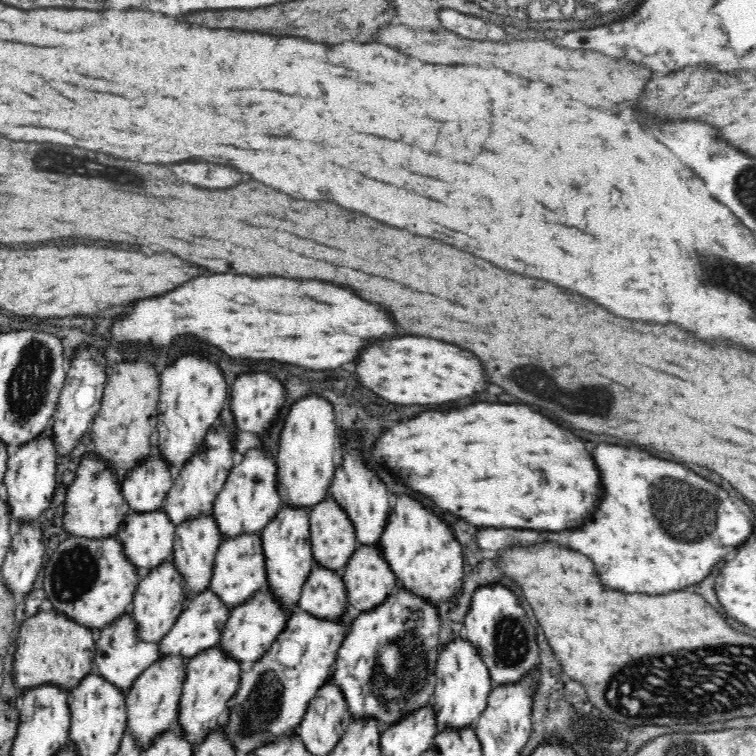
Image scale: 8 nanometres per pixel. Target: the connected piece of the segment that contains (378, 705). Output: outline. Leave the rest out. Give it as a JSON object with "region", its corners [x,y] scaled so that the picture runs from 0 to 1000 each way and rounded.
{"region":[[[534,779],[528,780],[525,790],[516,788],[500,806],[478,810],[464,823],[460,832],[456,832],[455,845],[446,861],[437,901],[455,919],[466,952],[492,954],[497,963],[509,966],[538,952],[544,944],[566,937],[574,921],[581,869],[587,854],[582,851],[581,825],[581,813],[571,802],[541,788]]]}

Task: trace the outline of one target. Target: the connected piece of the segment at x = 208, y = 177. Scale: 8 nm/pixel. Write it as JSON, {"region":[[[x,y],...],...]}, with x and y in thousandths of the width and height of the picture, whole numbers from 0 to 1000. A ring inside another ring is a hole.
{"region":[[[241,214],[228,217],[230,230],[251,243],[265,249],[302,249],[312,246],[320,238],[320,230],[304,220],[280,220],[270,214]]]}

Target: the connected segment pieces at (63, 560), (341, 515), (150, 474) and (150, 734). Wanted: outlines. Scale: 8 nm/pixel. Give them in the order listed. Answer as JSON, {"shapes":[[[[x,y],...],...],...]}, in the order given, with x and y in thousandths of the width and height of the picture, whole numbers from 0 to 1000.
{"shapes":[[[[91,709],[58,749],[57,775],[71,808],[128,840],[157,817],[169,815],[185,766],[175,747],[164,741],[153,712],[111,716]]],[[[434,657],[433,663],[418,668],[410,675],[409,690],[409,720],[411,722],[413,738],[418,751],[443,757],[450,751],[458,751],[464,735],[472,729],[474,720],[467,705],[466,692],[460,689],[460,681]]],[[[202,602],[194,606],[193,614],[185,615],[184,620],[180,620],[160,642],[161,656],[165,667],[169,668],[171,677],[180,679],[181,683],[193,683],[212,676],[217,663],[221,661],[229,636],[229,630],[214,606],[210,603],[206,606]]],[[[234,870],[209,873],[198,886],[189,892],[165,922],[168,950],[164,966],[175,974],[177,984],[193,995],[234,959],[234,940],[239,921],[239,907],[245,897],[245,881]]]]}

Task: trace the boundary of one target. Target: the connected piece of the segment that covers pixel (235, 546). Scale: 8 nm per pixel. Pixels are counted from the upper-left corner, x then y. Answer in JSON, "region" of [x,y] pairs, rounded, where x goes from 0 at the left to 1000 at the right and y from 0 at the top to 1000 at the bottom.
{"region":[[[344,709],[317,710],[316,714],[294,714],[284,741],[284,758],[276,775],[291,799],[307,810],[327,800],[341,783],[353,775],[353,759]]]}

